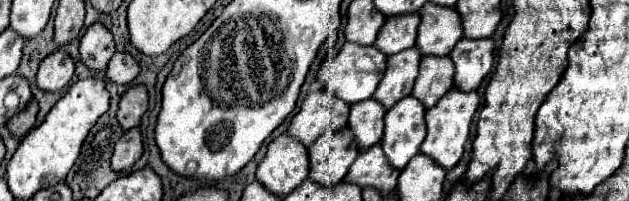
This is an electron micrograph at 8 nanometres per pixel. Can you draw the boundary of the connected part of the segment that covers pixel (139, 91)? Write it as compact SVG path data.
M130 86L130 90L122 96L118 108L118 122L124 130L130 130L140 124L140 118L148 110L148 92L146 86Z

